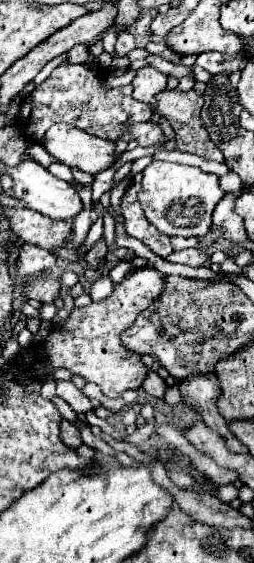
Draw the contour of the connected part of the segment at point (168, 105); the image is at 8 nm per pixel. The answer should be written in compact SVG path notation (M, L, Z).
M165 89L157 95L155 113L169 119L177 135L179 151L187 151L213 161L223 161L223 153L215 147L215 143L211 143L207 129L203 127L201 107L203 99L193 89L187 93Z

